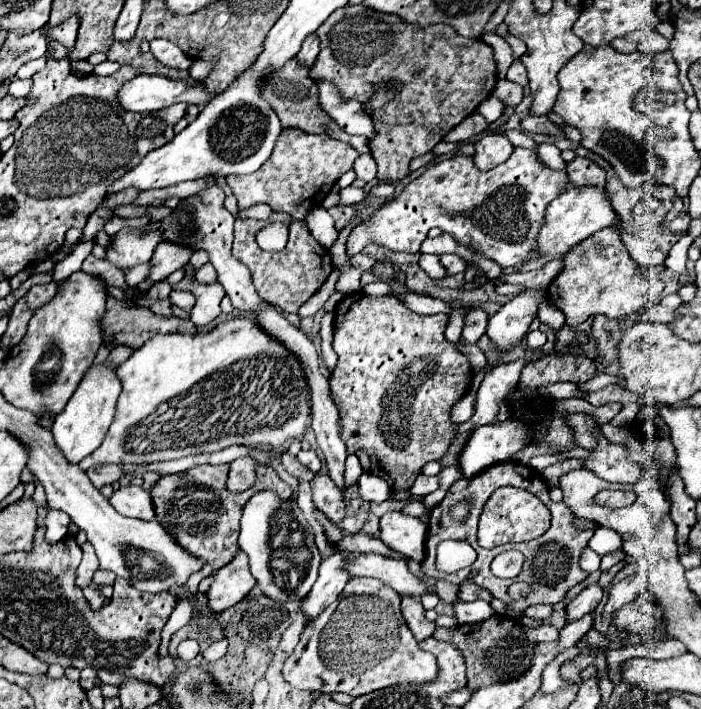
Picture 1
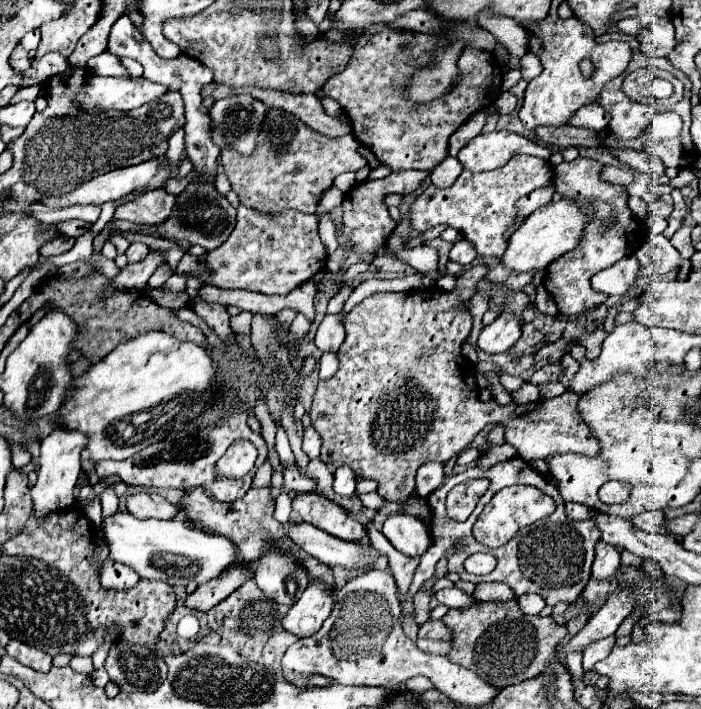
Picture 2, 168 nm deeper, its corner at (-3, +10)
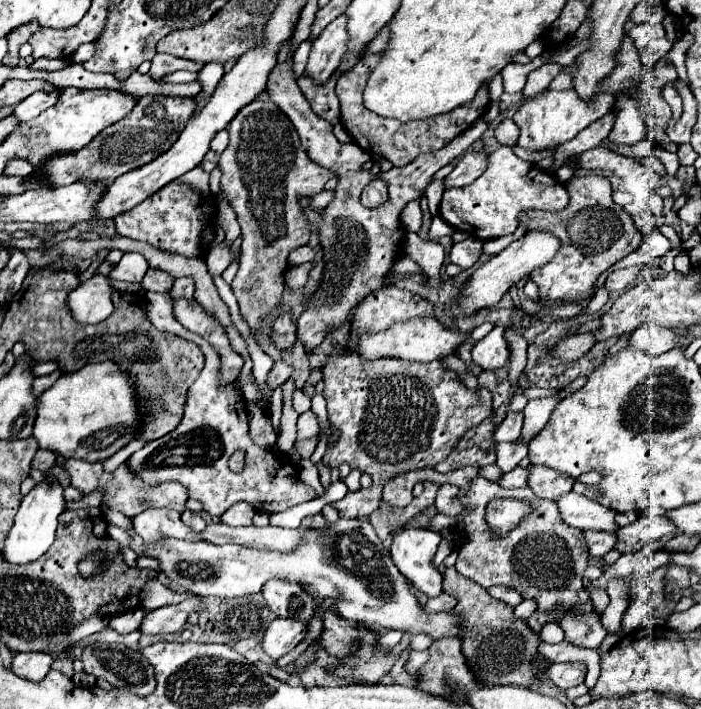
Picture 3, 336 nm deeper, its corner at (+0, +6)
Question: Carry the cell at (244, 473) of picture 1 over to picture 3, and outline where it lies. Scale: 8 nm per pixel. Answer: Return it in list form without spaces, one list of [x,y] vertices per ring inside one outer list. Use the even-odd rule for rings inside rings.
[[[145,293],[145,297],[147,297],[149,321],[159,331],[167,331],[197,343],[205,355],[205,367],[195,379],[195,383],[189,387],[181,425],[173,433],[157,441],[151,441],[143,449],[133,453],[127,461],[133,473],[137,473],[137,477],[141,477],[145,483],[153,485],[161,481],[179,481],[181,485],[187,487],[189,497],[199,499],[205,505],[205,511],[211,515],[223,515],[231,505],[239,501],[247,501],[249,505],[255,507],[255,511],[277,513],[315,499],[317,493],[313,491],[313,487],[309,487],[299,479],[299,465],[289,461],[287,453],[261,449],[259,445],[253,443],[247,427],[245,401],[241,399],[235,387],[221,389],[221,385],[217,385],[217,369],[219,369],[217,353],[213,353],[213,347],[201,335],[189,333],[173,317],[171,297],[165,297],[161,293]],[[235,451],[245,453],[245,467],[241,473],[233,473],[227,465],[229,457]]]

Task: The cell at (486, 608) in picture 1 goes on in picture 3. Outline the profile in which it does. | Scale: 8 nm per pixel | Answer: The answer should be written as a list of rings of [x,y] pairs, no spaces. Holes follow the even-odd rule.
[[[405,529],[395,535],[391,545],[391,557],[397,569],[427,597],[441,593],[443,575],[433,565],[433,557],[441,535],[429,529]]]

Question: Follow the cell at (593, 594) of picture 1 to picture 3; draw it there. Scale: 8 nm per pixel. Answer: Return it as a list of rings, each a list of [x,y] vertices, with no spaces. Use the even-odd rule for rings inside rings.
[[[583,531],[585,541],[587,541],[587,549],[593,557],[603,557],[607,551],[613,549],[615,545],[615,533],[607,533],[607,531]]]

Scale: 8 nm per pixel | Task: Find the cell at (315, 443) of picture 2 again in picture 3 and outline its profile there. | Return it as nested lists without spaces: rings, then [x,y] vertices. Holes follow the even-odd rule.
[[[307,411],[303,415],[299,415],[299,421],[297,421],[297,431],[299,431],[299,441],[303,441],[305,437],[317,437],[319,433],[319,423],[317,423],[317,417],[313,411]]]

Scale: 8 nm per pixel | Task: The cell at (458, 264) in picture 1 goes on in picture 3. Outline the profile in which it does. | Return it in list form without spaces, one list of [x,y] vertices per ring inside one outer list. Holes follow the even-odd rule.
[[[467,237],[459,243],[453,243],[449,259],[451,259],[451,263],[459,265],[461,269],[469,269],[477,263],[481,253],[483,253],[483,241],[477,237]]]

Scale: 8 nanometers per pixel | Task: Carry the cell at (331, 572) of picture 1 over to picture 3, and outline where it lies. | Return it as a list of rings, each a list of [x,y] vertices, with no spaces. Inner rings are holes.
[[[275,619],[275,621],[269,623],[269,627],[265,631],[265,637],[261,641],[261,647],[271,659],[281,659],[293,647],[297,647],[297,643],[305,635],[305,629],[307,627],[301,625],[299,621]]]

